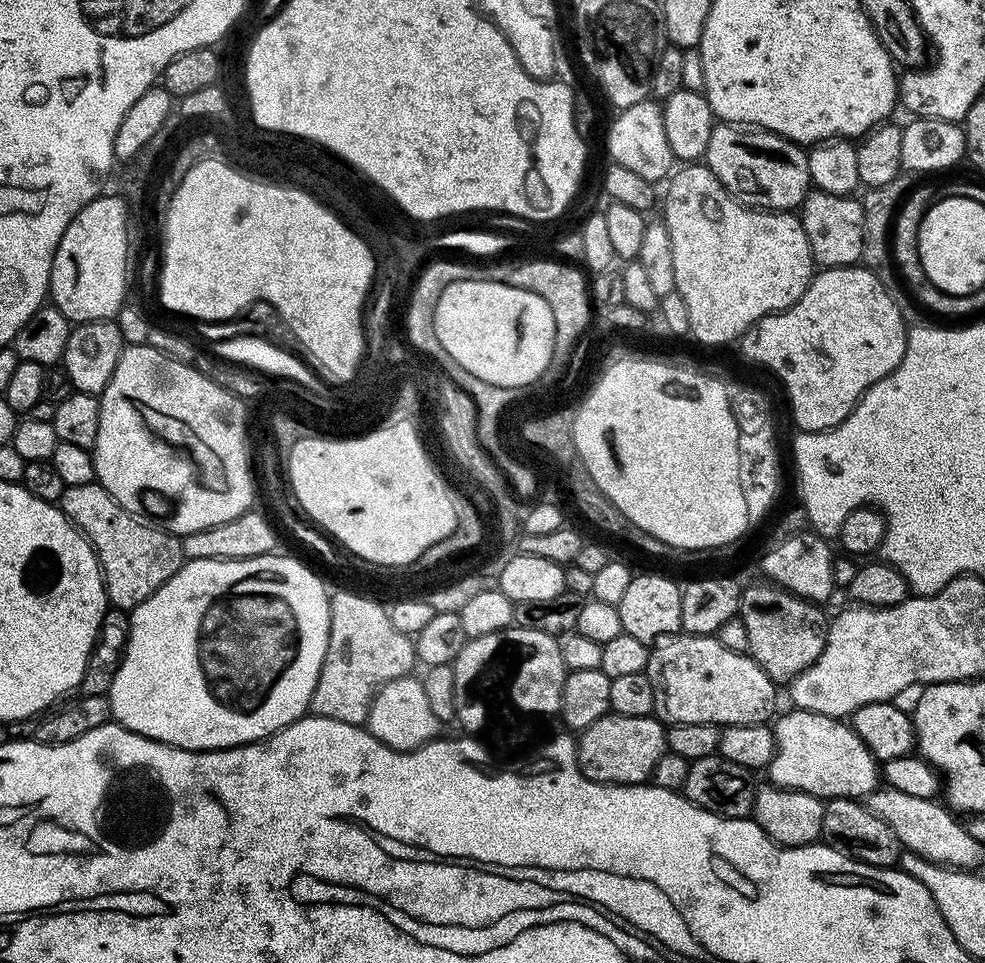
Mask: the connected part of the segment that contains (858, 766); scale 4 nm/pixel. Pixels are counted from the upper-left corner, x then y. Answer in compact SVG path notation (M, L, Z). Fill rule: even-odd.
M791 711L780 721L779 719L775 721L776 754L768 763L767 779L778 788L793 788L828 800L837 800L840 796L867 798L878 786L878 762L858 738L855 730L843 719L834 716L823 716L817 712Z

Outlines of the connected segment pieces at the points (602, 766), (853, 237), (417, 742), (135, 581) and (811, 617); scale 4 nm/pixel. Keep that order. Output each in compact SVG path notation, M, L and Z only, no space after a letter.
M609 714L579 733L576 763L581 774L599 784L642 784L651 777L654 766L658 766L658 758L662 758L667 747L665 725L655 715Z
M809 191L798 209L800 225L806 230L812 259L821 269L851 268L864 258L864 206L855 195L839 196L822 191Z
M409 674L382 686L372 699L366 721L367 731L371 732L374 738L400 752L412 752L441 735L442 722L434 718L434 710L430 710L423 679L416 677L415 680L414 677L415 675Z
M99 482L65 488L58 507L68 520L76 525L96 553L96 560L100 563L100 573L104 575L104 593L107 594L108 604L111 607L125 610L138 607L142 602L146 602L146 598L153 596L163 584L170 582L170 578L174 578L174 574L178 574L178 570L186 563L181 537L163 527L153 526L126 511Z
M763 582L752 584L740 594L739 620L746 626L750 638L747 655L752 657L762 671L773 682L790 682L802 674L822 654L828 641L829 617L824 617L825 609L811 600L795 596L777 584Z

